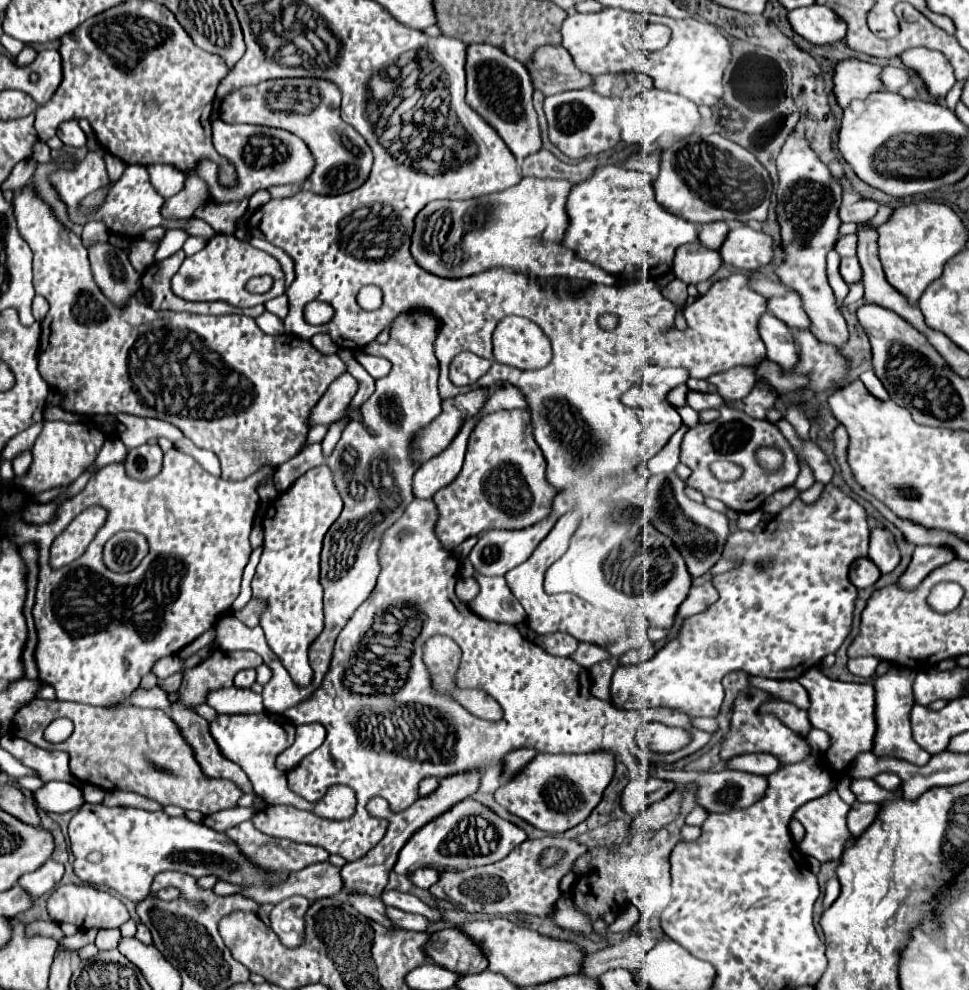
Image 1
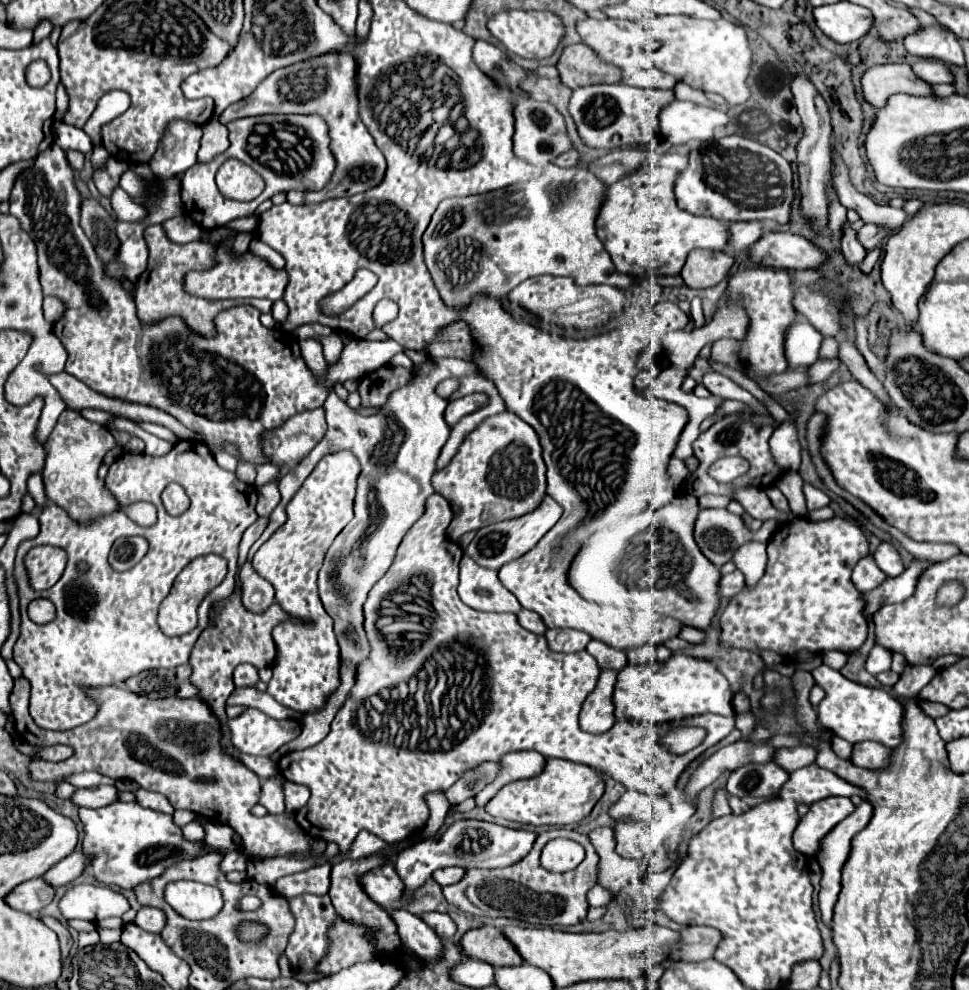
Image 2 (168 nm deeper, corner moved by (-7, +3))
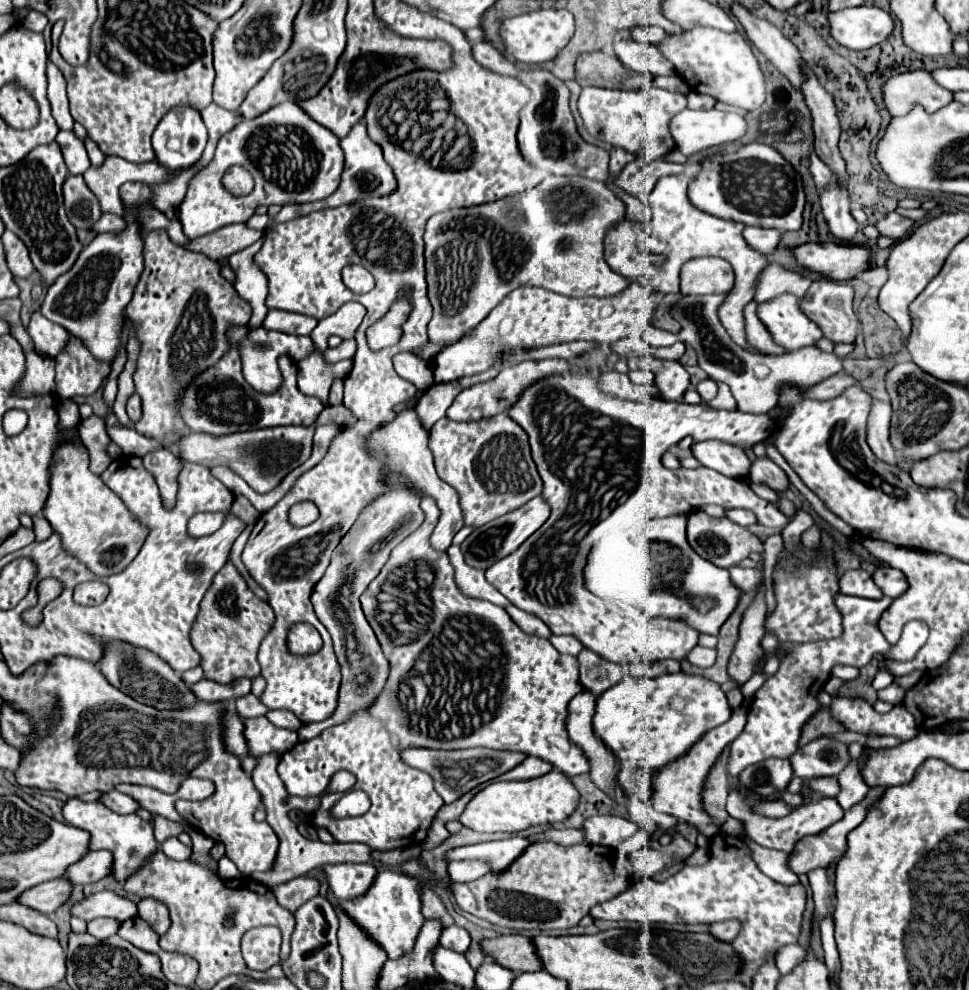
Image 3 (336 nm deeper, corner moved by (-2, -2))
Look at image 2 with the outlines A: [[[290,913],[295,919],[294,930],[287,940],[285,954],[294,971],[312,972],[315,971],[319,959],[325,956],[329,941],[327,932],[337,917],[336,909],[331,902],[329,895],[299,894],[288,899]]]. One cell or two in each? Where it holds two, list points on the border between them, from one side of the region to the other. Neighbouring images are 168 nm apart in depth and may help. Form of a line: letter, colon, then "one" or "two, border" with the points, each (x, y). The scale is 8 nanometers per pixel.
A: one

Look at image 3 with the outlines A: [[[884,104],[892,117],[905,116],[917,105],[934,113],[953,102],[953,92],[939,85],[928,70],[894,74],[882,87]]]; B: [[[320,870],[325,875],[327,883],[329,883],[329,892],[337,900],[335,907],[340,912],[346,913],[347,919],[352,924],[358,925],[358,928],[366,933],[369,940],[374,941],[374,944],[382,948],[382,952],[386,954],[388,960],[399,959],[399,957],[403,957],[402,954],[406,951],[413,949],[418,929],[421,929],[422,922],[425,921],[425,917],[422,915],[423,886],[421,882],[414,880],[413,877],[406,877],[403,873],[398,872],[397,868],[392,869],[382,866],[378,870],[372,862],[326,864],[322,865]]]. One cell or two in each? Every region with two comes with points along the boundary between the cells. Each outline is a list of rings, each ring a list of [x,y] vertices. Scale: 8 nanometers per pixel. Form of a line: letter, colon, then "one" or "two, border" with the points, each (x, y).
A: one
B: two, border (378, 870), (363, 893), (337, 901)

